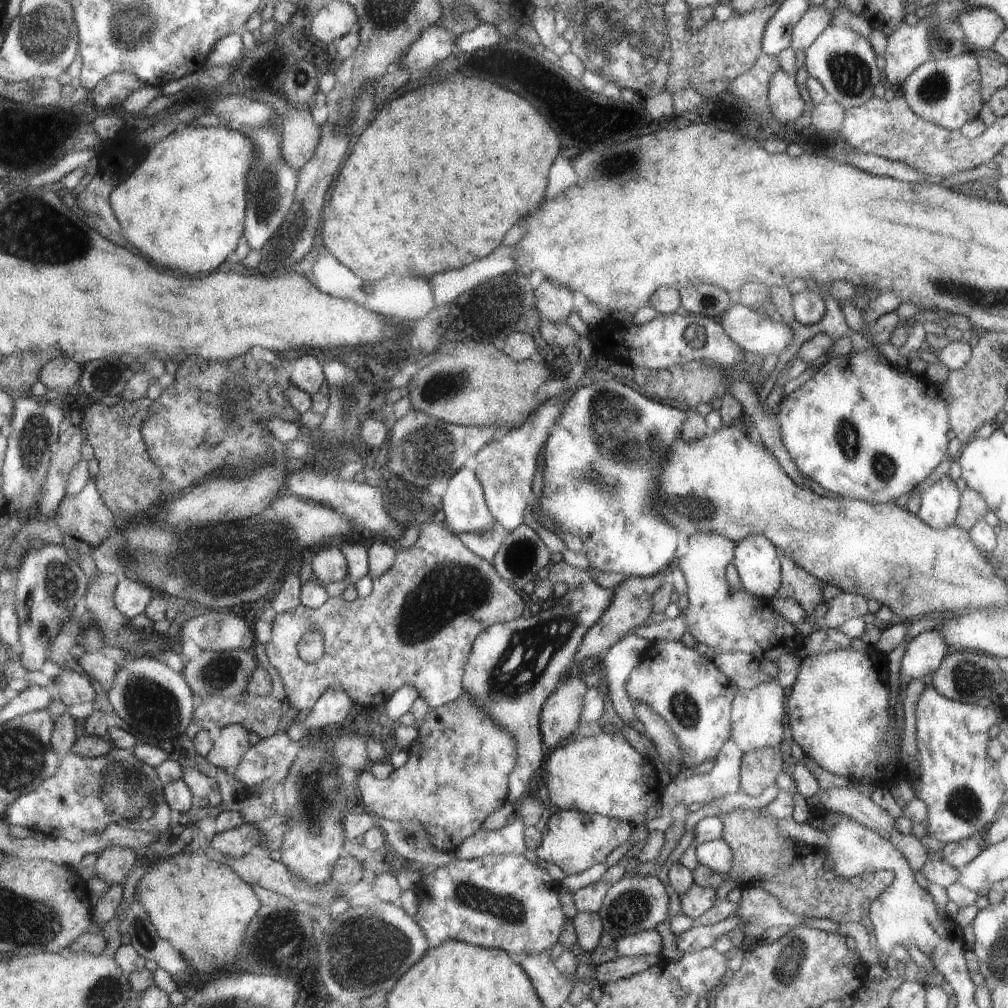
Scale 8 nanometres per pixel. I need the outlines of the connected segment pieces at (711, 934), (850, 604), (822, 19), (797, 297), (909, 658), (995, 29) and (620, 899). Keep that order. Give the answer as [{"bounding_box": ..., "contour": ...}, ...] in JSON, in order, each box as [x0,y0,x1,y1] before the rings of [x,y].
[{"bounding_box":[675,915,743,954],"contour":[[[731,915],[708,926],[696,922],[691,928],[675,935],[676,948],[681,954],[703,950],[705,947],[712,946],[719,936],[725,935],[728,930],[737,928],[741,924],[743,922],[737,916]]]},{"bounding_box":[817,592,868,629],"contour":[[[839,592],[823,603],[826,606],[826,612],[817,620],[821,629],[836,629],[843,622],[863,617],[868,612],[867,602],[863,600],[863,596],[855,596],[853,593]]]},{"bounding_box":[789,5,831,52],"contour":[[[809,5],[807,12],[791,28],[789,48],[795,52],[803,52],[817,35],[831,22],[831,13],[823,6]]]},{"bounding_box":[791,287,825,326],"contour":[[[809,287],[791,295],[793,318],[803,326],[811,326],[819,322],[825,314],[825,302],[821,294]]]},{"bounding_box":[895,630,949,690],"contour":[[[925,630],[912,637],[899,658],[899,680],[895,681],[897,690],[909,684],[913,678],[927,679],[941,660],[947,656],[949,646],[935,630]]]},{"bounding_box":[956,7,1006,50],"contour":[[[977,7],[961,12],[956,18],[963,34],[965,47],[973,50],[989,50],[993,40],[1006,29],[1004,22],[991,10]]]},{"bounding_box":[596,875,669,941],"contour":[[[623,875],[621,879],[611,884],[596,912],[601,919],[603,932],[609,934],[615,941],[623,936],[631,936],[635,932],[654,929],[659,922],[667,918],[667,904],[669,903],[667,896],[665,886],[655,875]]]}]

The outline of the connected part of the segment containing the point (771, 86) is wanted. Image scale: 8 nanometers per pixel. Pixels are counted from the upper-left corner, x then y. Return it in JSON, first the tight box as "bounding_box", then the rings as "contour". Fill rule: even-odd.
{"bounding_box":[767,69,804,124],"contour":[[[777,69],[767,82],[767,100],[771,115],[777,122],[791,124],[803,114],[804,102],[799,97],[794,76]]]}

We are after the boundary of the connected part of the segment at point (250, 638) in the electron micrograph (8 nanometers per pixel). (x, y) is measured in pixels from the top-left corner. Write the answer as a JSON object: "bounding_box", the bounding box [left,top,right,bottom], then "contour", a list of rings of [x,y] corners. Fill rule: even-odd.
{"bounding_box":[181,610,257,651],"contour":[[[201,610],[184,622],[181,629],[183,639],[193,640],[202,651],[253,650],[257,643],[251,626],[226,610]]]}

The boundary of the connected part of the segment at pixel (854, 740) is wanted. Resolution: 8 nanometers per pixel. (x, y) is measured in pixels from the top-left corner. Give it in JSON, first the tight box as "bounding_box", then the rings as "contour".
{"bounding_box":[785,646,903,784],"contour":[[[850,646],[847,648],[838,648],[837,650],[830,650],[829,652],[824,652],[816,655],[809,655],[806,657],[801,657],[799,662],[799,669],[797,670],[797,676],[791,684],[791,692],[786,695],[785,698],[785,720],[789,724],[791,731],[791,737],[795,744],[798,744],[803,752],[804,756],[811,758],[815,764],[819,764],[819,768],[826,770],[834,775],[839,775],[842,777],[847,777],[850,780],[857,780],[861,784],[881,784],[887,782],[887,778],[883,776],[883,768],[885,766],[896,766],[899,771],[903,772],[903,768],[897,758],[898,749],[901,743],[901,734],[895,726],[895,721],[893,721],[893,714],[891,714],[891,708],[889,708],[889,686],[890,682],[888,680],[888,661],[886,656],[878,653],[872,648],[870,651],[863,652],[861,649],[852,649]]]}

